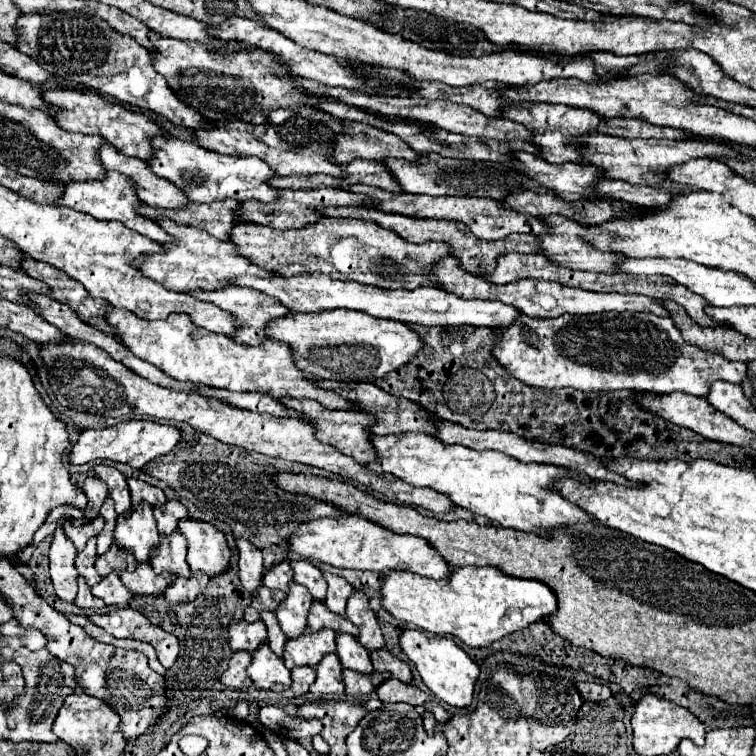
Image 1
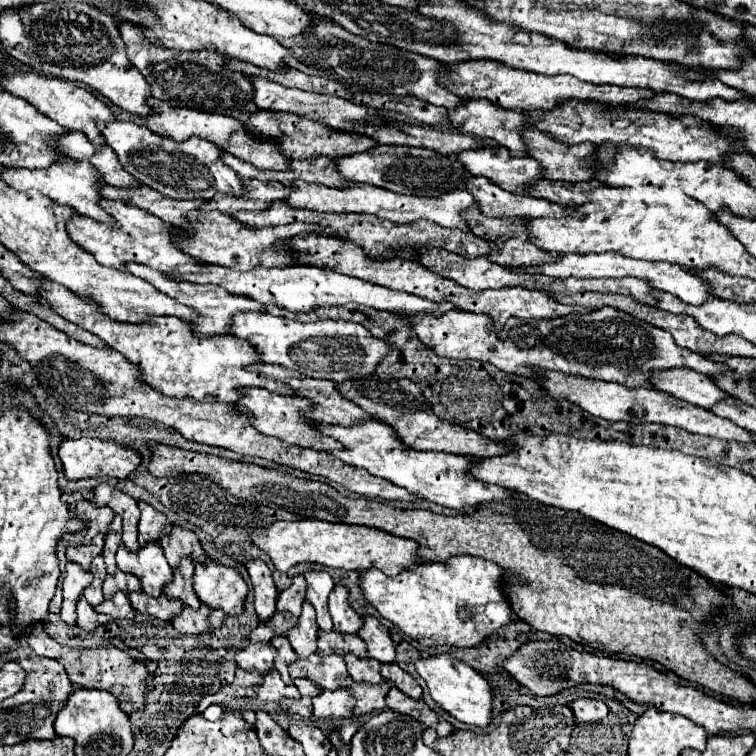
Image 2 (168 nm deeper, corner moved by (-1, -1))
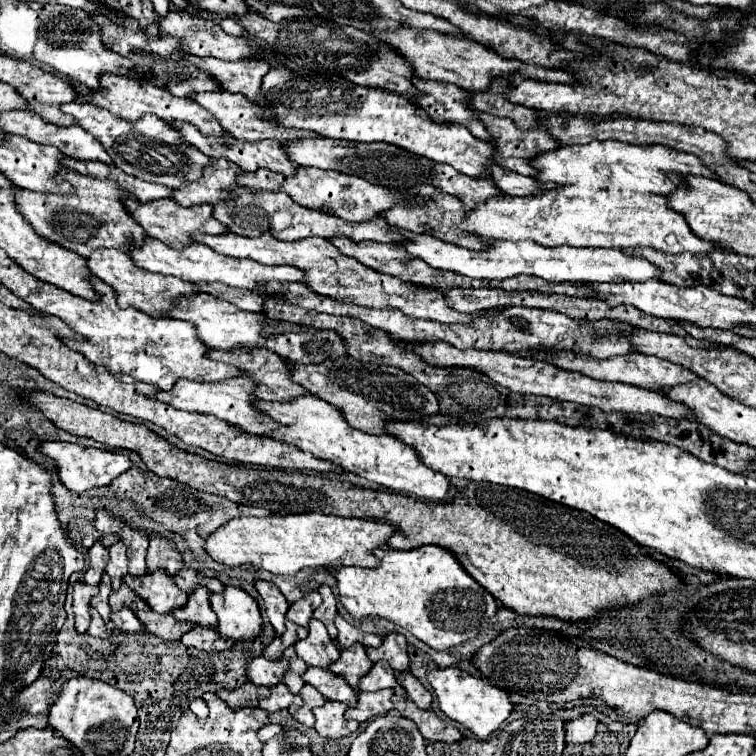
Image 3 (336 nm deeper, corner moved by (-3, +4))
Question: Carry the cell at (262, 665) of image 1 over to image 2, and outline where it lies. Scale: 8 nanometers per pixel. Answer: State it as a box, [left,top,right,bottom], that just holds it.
[255,668,299,702]

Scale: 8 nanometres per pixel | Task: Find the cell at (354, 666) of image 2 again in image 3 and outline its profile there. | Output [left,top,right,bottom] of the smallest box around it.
[359,663,405,697]

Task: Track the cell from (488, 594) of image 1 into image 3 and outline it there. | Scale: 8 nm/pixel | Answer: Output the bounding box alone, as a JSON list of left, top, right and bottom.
[331,545,497,649]

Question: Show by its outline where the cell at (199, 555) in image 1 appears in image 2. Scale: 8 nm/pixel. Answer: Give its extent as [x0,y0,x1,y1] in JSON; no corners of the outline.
[193,556,247,614]

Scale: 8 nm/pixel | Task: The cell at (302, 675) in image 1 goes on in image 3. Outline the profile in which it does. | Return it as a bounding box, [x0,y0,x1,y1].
[299,685,325,709]

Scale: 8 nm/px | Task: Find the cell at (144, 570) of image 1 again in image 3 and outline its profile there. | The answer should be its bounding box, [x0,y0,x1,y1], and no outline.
[135,611,191,643]

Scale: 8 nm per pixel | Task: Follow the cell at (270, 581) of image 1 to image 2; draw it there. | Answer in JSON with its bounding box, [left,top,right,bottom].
[277,574,305,616]

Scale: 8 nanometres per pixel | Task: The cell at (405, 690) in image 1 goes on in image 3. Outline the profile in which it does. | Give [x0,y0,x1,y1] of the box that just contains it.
[393,695,461,743]

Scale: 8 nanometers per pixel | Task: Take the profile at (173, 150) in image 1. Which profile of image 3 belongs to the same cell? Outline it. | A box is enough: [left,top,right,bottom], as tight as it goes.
[61,101,211,189]

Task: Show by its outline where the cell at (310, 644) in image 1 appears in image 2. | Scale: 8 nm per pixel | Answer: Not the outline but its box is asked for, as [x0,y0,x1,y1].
[289,652,353,690]

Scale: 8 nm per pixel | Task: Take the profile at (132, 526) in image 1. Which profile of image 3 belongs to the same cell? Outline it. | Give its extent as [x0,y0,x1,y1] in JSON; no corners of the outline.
[123,569,187,615]

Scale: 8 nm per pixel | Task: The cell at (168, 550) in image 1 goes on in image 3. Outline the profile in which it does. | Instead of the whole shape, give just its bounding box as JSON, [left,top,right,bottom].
[173,587,217,629]

